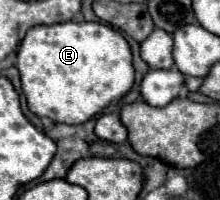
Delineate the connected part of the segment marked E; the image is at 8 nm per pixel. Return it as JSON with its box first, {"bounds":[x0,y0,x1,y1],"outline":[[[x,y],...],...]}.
{"bounds":[17,21,135,123],"outline":[[[67,21],[55,25],[39,25],[27,31],[19,53],[17,69],[21,75],[23,93],[27,97],[27,107],[39,117],[51,117],[57,123],[85,123],[99,115],[109,103],[119,101],[129,93],[135,81],[133,55],[125,37],[107,23],[87,23],[87,21]]]}

